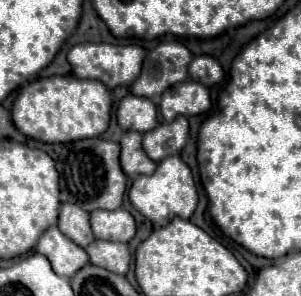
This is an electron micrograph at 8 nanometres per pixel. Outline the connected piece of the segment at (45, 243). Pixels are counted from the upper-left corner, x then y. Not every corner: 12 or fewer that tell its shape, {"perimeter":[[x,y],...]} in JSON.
{"perimeter":[[58,227],[40,235],[36,251],[54,273],[72,277],[88,253]]}

